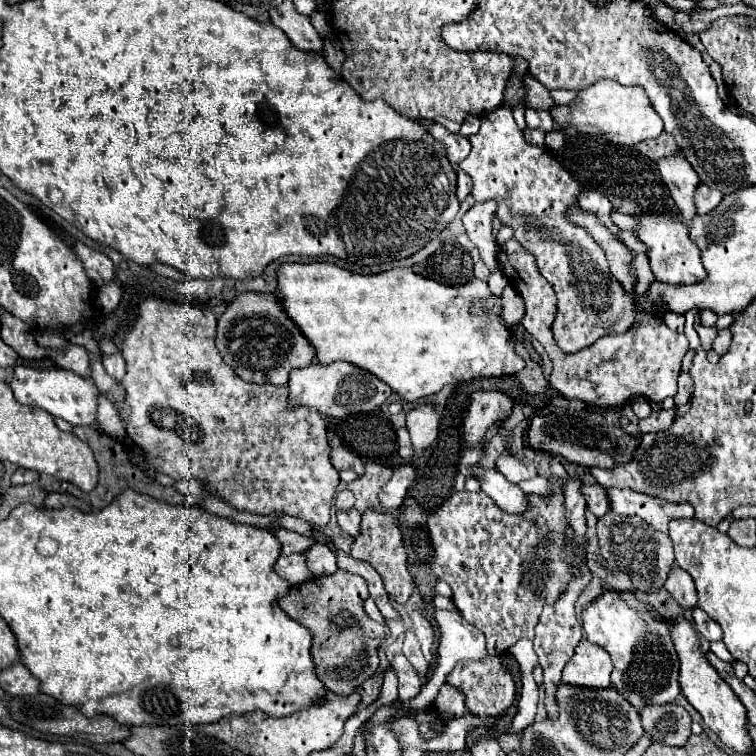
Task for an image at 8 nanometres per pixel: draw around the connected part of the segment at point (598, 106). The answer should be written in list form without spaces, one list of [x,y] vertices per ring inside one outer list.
[[[600,80],[586,90],[580,90],[572,104],[554,106],[550,114],[558,128],[574,128],[582,134],[604,136],[614,144],[638,144],[642,140],[660,136],[664,130],[660,116],[654,112],[654,108],[650,108],[650,100],[646,100],[642,88],[620,86],[612,80]]]

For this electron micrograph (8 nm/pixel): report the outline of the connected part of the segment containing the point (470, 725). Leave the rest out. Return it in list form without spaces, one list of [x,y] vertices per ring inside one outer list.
[[[470,714],[468,716],[462,716],[458,720],[452,720],[446,726],[444,734],[436,740],[436,744],[441,744],[441,749],[448,750],[448,752],[464,750],[468,730],[474,730],[474,728],[480,728],[480,726],[492,726],[492,724],[494,724],[492,718],[480,720],[480,718],[474,718]]]

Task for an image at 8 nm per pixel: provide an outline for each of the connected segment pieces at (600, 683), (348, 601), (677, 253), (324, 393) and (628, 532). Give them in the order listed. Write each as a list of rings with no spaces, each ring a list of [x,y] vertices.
[[[582,640],[576,648],[576,654],[570,658],[562,672],[562,682],[570,686],[586,688],[608,688],[610,686],[612,660],[588,640]]]
[[[344,570],[296,584],[286,596],[278,598],[278,606],[292,620],[312,632],[312,660],[316,676],[330,692],[340,696],[348,696],[376,672],[378,648],[390,634],[388,626],[378,624],[364,614],[364,598],[368,598],[366,580]]]
[[[642,214],[634,216],[638,226],[632,228],[632,234],[646,244],[648,248],[648,260],[650,260],[650,270],[654,278],[662,284],[694,284],[702,280],[704,276],[704,266],[700,262],[700,250],[698,246],[690,240],[688,228],[674,216],[674,214]]]
[[[334,362],[328,366],[314,364],[314,366],[298,368],[290,372],[290,380],[288,380],[288,404],[290,406],[314,408],[328,418],[346,418],[350,414],[374,412],[382,406],[382,402],[390,394],[392,394],[390,386],[386,386],[374,374],[348,362]]]
[[[606,512],[606,516],[598,518],[598,544],[600,552],[608,566],[620,570],[630,576],[632,584],[640,592],[658,592],[664,588],[664,582],[674,566],[674,550],[672,540],[666,532],[654,530],[638,516],[620,516],[614,512]]]

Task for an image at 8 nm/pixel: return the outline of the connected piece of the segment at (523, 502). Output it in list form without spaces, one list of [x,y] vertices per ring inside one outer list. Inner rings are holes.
[[[482,466],[472,468],[472,476],[480,480],[482,490],[506,512],[522,516],[528,508],[528,496],[516,484],[510,484],[498,470],[484,470]]]

